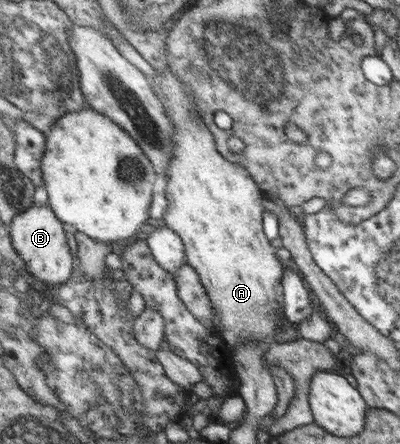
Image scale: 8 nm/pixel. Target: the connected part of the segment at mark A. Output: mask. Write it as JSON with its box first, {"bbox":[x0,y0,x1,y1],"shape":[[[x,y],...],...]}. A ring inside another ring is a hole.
{"bbox":[152,69,282,349],"shape":[[[172,69],[159,72],[152,82],[159,100],[165,105],[167,114],[172,118],[176,132],[172,135],[172,158],[168,169],[168,180],[164,195],[168,207],[163,214],[162,223],[176,231],[183,239],[188,263],[201,276],[206,285],[212,305],[219,314],[221,327],[225,329],[220,336],[229,349],[249,340],[264,340],[275,327],[273,313],[279,307],[275,285],[282,276],[281,263],[275,259],[269,241],[261,233],[261,214],[264,206],[257,183],[251,181],[248,170],[235,162],[230,162],[217,149],[216,137],[209,129],[204,117],[197,111],[197,101],[193,92],[185,86]]]}

